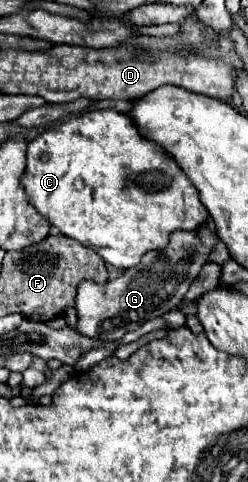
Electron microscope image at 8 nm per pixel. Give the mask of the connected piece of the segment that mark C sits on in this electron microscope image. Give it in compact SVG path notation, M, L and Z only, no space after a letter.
M112 108L84 112L30 140L28 166L22 184L34 208L42 212L52 226L78 240L86 248L98 252L108 264L122 270L138 264L148 250L160 252L166 248L172 232L198 232L198 228L210 216L198 198L198 190L180 170L176 160L168 156L156 142L140 136L130 114L116 112Z

